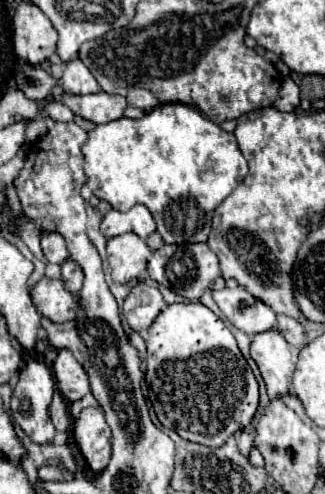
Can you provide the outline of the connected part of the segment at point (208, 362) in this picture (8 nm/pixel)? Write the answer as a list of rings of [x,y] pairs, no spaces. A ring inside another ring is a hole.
[[[182,302],[170,304],[160,312],[160,318],[152,322],[146,334],[148,358],[146,358],[146,380],[160,400],[164,414],[162,424],[176,430],[182,438],[204,446],[222,446],[240,428],[248,426],[258,408],[258,382],[248,362],[238,350],[236,338],[228,326],[204,304]]]

